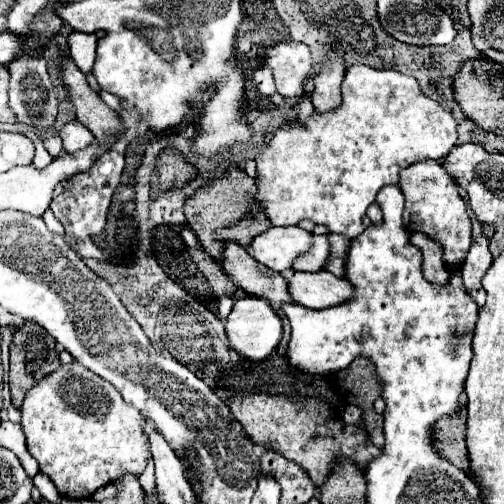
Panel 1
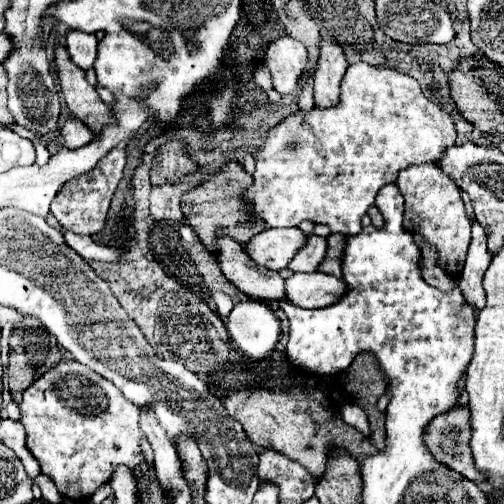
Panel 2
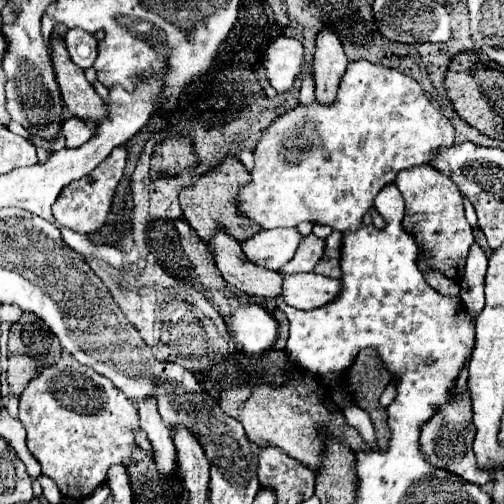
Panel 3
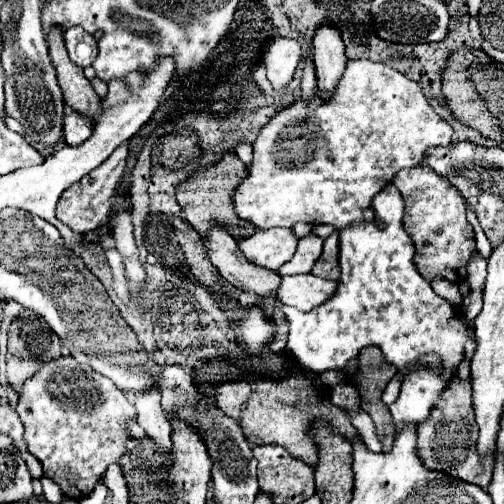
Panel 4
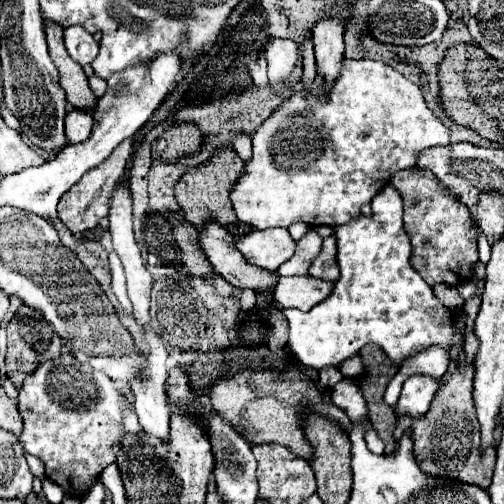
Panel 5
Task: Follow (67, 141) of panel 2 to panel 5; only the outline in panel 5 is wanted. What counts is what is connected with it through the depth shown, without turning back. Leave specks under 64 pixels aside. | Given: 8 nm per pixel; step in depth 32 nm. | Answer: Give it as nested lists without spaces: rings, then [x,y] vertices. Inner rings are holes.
[[[70,110],[66,114],[66,138],[68,144],[80,144],[84,140],[88,140],[88,136],[92,134],[92,116],[90,112],[84,110]]]

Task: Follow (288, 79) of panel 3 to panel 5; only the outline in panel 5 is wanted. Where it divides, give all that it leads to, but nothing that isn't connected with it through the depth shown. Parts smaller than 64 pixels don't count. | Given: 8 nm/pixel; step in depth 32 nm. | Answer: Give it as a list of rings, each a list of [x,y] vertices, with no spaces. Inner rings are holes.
[[[276,38],[266,48],[266,62],[268,62],[268,80],[278,86],[286,82],[292,74],[296,62],[300,60],[300,46],[294,40]]]

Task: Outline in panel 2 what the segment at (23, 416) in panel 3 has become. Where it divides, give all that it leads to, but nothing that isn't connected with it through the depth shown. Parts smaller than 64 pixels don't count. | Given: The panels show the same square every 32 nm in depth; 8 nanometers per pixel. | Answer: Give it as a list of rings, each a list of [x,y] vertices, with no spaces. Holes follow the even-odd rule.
[[[60,360],[58,366],[48,370],[42,378],[38,378],[26,392],[20,402],[20,422],[26,428],[26,446],[32,456],[40,462],[42,474],[50,476],[58,486],[60,494],[70,500],[88,500],[96,492],[96,488],[104,486],[112,480],[118,466],[126,466],[128,470],[138,470],[146,458],[140,432],[140,412],[128,402],[122,392],[112,386],[106,378],[92,372],[90,368],[78,364],[76,360]]]

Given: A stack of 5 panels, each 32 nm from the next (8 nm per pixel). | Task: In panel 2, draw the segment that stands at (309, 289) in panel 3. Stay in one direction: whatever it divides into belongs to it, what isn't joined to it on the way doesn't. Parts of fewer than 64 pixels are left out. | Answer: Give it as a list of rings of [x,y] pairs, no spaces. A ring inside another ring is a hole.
[[[324,272],[292,274],[286,278],[286,300],[300,308],[326,308],[344,298],[344,294],[348,294],[346,282]]]

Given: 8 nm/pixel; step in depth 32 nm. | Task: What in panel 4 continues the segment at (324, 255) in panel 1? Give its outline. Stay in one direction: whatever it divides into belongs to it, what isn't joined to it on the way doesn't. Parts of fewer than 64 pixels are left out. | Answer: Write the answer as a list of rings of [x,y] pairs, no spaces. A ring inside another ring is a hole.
[[[308,234],[304,238],[300,238],[298,242],[298,250],[294,254],[294,258],[290,262],[286,262],[278,274],[286,276],[286,274],[306,274],[312,270],[312,264],[316,264],[323,250],[324,240],[314,234]]]

